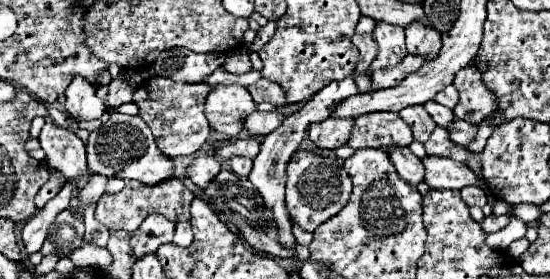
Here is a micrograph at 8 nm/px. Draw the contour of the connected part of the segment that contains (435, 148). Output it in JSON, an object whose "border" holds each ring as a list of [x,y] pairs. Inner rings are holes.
{"border":[[[436,127],[436,129],[432,131],[432,135],[430,135],[428,141],[424,143],[424,147],[426,147],[426,153],[428,153],[428,155],[439,157],[444,155],[444,157],[448,157],[448,159],[462,161],[462,163],[466,163],[468,159],[476,157],[472,151],[468,151],[468,149],[464,149],[464,147],[458,147],[454,141],[450,141],[448,131],[446,131],[444,127]]]}

